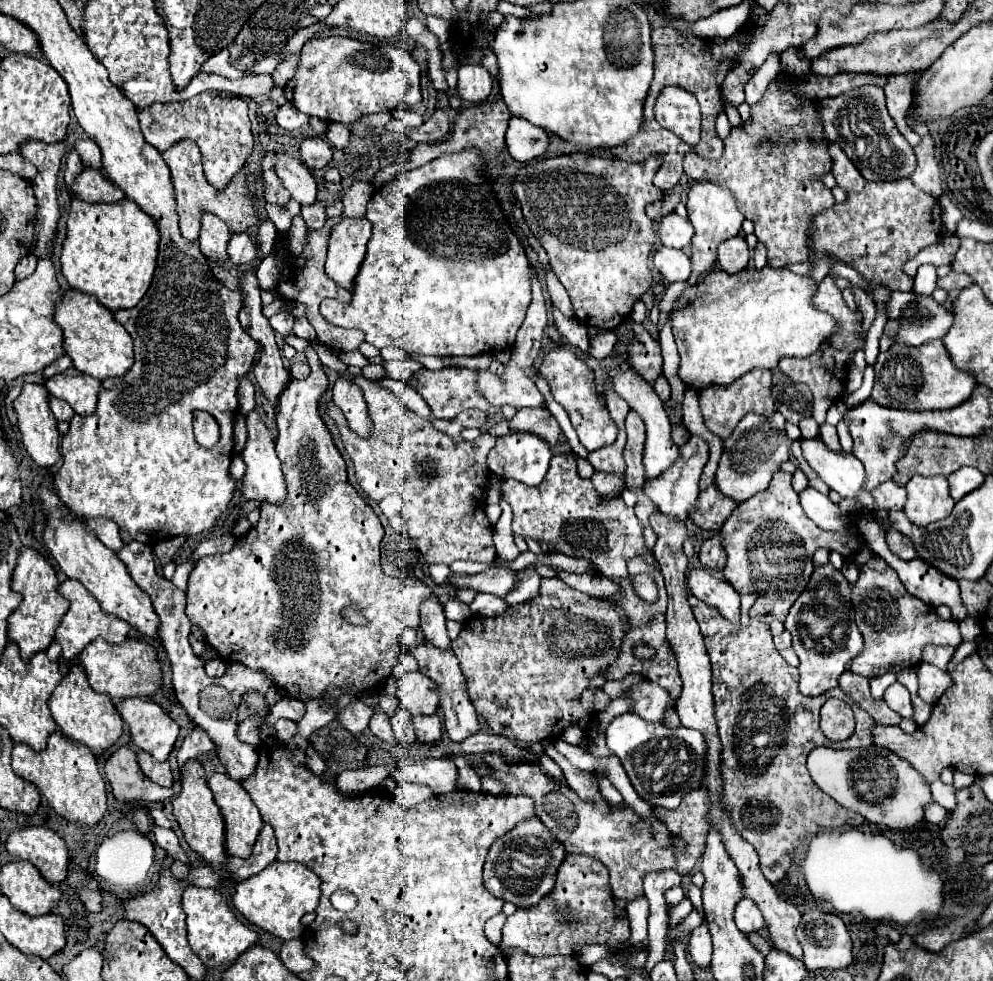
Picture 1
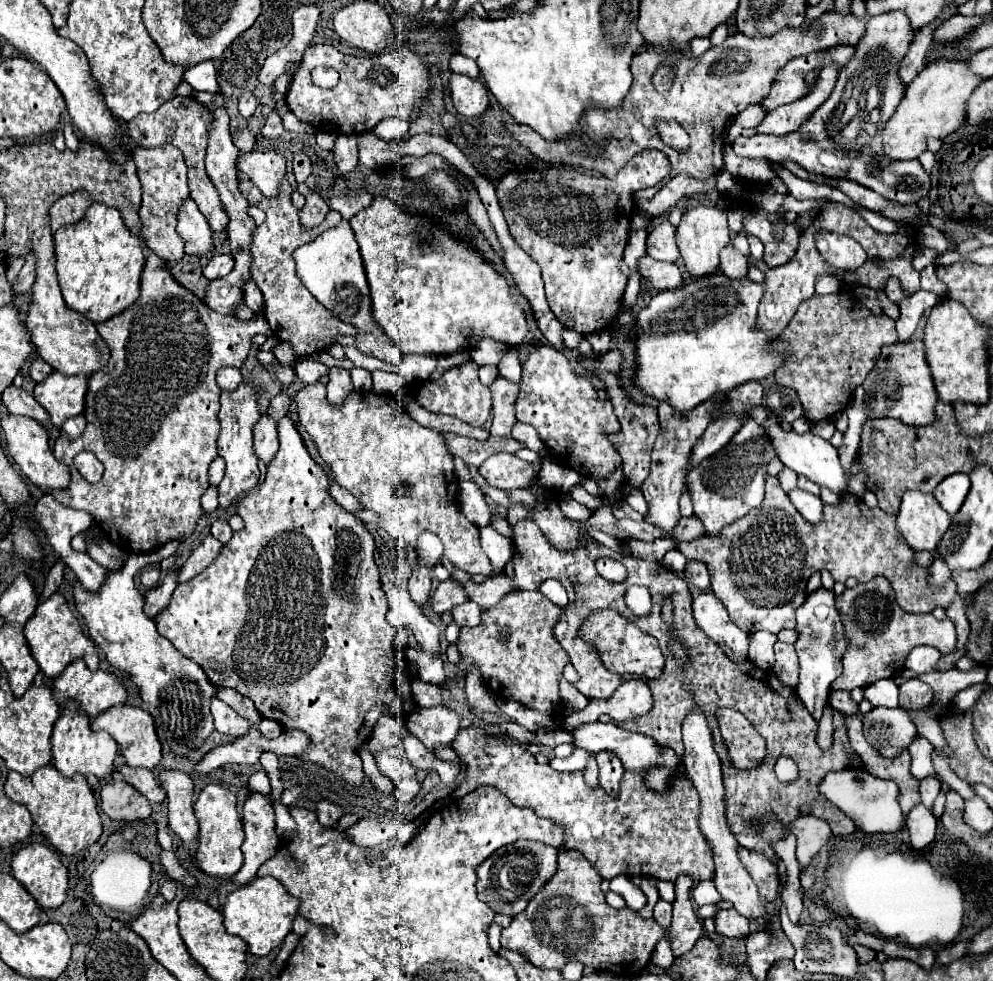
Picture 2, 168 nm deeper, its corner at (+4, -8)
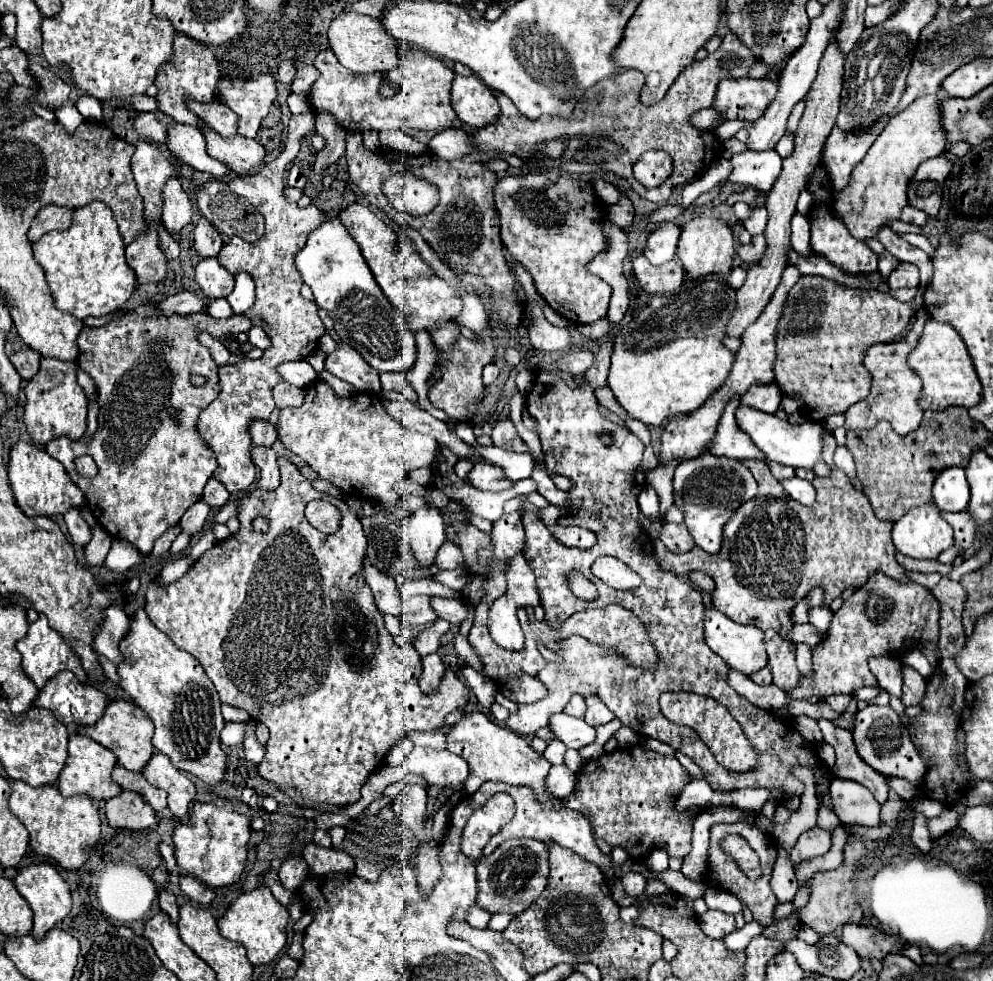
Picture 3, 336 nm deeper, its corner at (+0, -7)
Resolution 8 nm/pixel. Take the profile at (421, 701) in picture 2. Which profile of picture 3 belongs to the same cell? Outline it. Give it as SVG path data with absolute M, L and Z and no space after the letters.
M431 653L423 657L423 677L421 677L421 689L423 691L433 691L435 685L439 685L441 675L445 671L445 665L437 653Z

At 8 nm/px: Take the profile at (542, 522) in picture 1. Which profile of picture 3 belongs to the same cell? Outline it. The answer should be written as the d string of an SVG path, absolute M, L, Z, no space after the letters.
M663 523L663 531L659 537L665 547L671 553L687 553L689 549L693 549L693 539L689 537L689 531L685 529L685 525L675 525L675 523Z

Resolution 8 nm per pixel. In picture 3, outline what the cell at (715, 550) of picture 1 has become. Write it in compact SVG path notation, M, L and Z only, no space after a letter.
M701 571L689 573L689 579L691 579L691 583L693 583L697 589L701 589L701 591L705 591L705 593L713 593L713 589L715 589L713 579L711 579L709 575L701 573Z

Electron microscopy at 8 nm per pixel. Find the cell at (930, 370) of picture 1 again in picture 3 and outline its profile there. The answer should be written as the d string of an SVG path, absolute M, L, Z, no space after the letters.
M909 333L895 343L877 343L865 351L863 365L873 379L871 393L857 405L851 405L851 409L845 413L845 429L873 429L879 421L889 421L895 433L905 435L919 427L923 417L923 411L917 409L921 379L909 369L909 365L905 365L905 357L915 343L917 335Z

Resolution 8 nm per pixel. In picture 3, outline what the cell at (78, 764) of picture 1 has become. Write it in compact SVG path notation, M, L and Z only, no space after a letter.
M15 781L9 797L9 809L27 827L31 851L39 857L55 861L63 869L79 869L87 861L93 845L99 841L99 811L89 797L71 797L65 801L59 789L51 785L33 789L23 781Z

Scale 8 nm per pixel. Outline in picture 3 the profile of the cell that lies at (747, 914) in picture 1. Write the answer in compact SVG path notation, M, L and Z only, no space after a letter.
M707 911L699 915L699 927L707 937L713 939L723 939L731 931L735 931L735 919L729 917L727 913L717 913L717 911Z

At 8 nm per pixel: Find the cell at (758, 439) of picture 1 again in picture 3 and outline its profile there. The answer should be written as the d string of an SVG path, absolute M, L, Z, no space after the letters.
M701 455L695 459L687 459L683 461L677 469L675 469L675 487L673 487L673 503L683 511L685 519L683 523L687 525L695 547L703 549L709 555L717 555L721 551L721 531L725 527L725 523L729 521L729 517L735 513L735 509L747 501L753 499L757 493L757 481L753 479L753 475L749 473L749 469L739 461L739 459L727 459L727 457L713 457L713 455Z

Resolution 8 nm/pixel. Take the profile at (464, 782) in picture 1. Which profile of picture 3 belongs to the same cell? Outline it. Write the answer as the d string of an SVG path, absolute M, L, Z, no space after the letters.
M411 731L407 733L413 745L429 747L429 749L445 749L445 735L441 731Z

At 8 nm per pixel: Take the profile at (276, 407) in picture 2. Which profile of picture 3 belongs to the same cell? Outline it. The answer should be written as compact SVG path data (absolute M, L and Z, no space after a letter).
M255 421L251 423L251 439L253 439L253 445L271 447L277 439L275 427L269 421Z

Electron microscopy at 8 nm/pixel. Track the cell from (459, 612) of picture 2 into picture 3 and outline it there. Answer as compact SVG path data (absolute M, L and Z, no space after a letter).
M431 597L431 607L439 619L449 621L451 625L461 625L467 619L467 607L459 599Z

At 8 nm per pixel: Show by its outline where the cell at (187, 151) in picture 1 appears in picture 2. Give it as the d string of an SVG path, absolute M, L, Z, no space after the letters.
M171 144L159 148L135 148L133 160L137 164L137 174L143 184L143 202L139 208L141 218L141 232L139 238L147 240L147 246L159 254L163 260L175 262L185 256L185 242L177 234L177 212L185 200L189 200L189 186L187 186L187 166L181 150Z

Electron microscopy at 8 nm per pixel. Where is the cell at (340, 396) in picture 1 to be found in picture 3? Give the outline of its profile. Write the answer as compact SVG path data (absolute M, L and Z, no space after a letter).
M337 343L337 349L333 353L327 353L325 369L335 377L355 385L357 391L361 393L380 393L381 391L379 375L373 373L373 369L369 369L369 365L361 361L361 355L345 343Z

